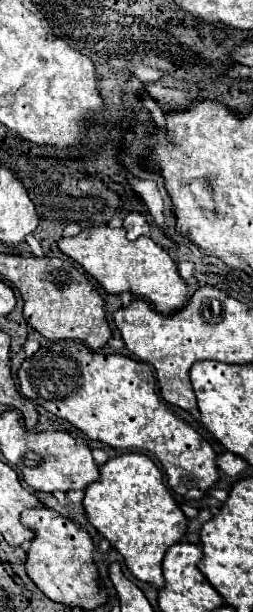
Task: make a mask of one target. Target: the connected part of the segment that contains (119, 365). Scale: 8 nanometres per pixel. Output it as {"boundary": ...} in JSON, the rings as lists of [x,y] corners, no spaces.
{"boundary":[[[74,340],[52,342],[50,346],[42,346],[32,358],[26,358],[22,362],[18,380],[20,380],[20,392],[28,400],[46,408],[54,416],[68,420],[88,438],[104,442],[112,448],[138,448],[152,452],[164,466],[170,488],[176,494],[184,496],[186,500],[204,498],[204,494],[218,482],[216,452],[188,422],[176,418],[170,412],[168,404],[156,392],[156,378],[146,362],[138,362],[122,354],[94,352],[82,342],[74,342]]]}

